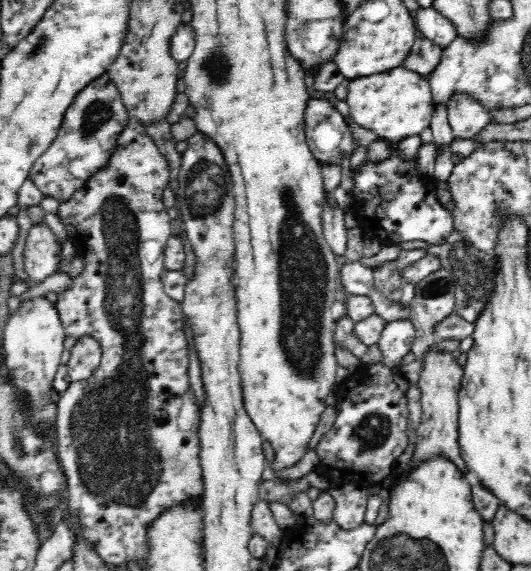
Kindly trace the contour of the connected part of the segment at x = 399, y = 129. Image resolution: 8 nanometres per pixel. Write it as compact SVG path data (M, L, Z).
M404 66L364 76L360 80L350 80L345 102L349 106L352 122L372 130L388 144L395 144L409 136L419 136L425 128L430 127L435 108L426 78L416 72L408 72Z

